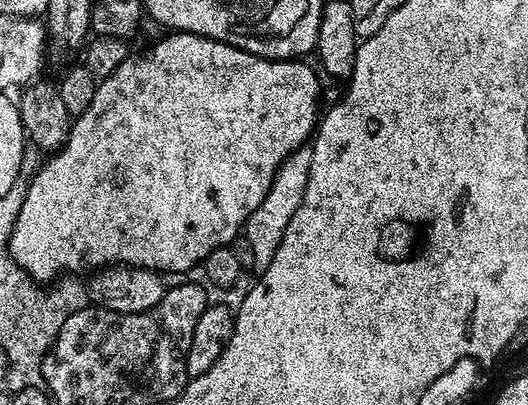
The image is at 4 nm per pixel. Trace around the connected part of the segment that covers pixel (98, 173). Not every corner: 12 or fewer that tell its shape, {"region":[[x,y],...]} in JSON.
{"region":[[172,32],[55,157],[122,198],[123,265],[238,238],[321,75]]}

